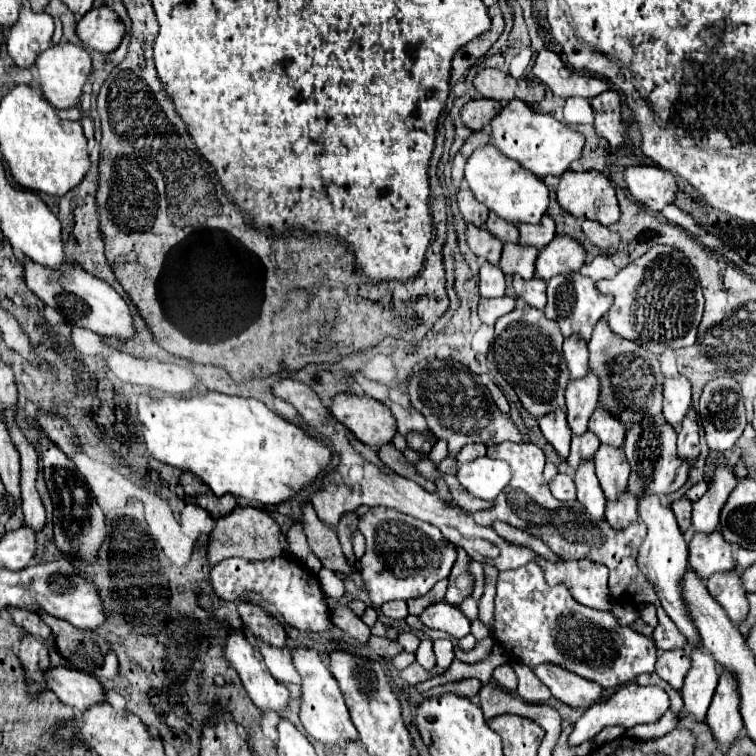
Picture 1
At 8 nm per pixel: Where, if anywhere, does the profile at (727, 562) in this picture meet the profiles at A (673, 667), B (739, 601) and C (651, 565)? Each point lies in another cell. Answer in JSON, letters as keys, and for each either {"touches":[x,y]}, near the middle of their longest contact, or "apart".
{"A":"apart","B":{"touches":[719,572]},"C":{"touches":[688,553]}}

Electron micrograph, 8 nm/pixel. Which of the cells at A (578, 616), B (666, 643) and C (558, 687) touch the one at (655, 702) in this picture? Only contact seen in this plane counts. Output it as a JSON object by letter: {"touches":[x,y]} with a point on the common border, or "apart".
{"A":{"touches":[623,685]},"B":"apart","C":{"touches":[595,703]}}

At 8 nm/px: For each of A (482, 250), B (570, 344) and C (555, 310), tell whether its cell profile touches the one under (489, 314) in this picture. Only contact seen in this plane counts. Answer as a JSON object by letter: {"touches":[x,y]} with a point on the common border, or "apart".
{"A":"apart","B":"apart","C":"apart"}

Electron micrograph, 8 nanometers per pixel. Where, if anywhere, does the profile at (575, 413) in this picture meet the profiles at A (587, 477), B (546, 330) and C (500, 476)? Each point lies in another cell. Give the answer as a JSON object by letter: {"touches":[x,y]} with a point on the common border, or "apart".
{"A":"apart","B":{"touches":[564,395]},"C":"apart"}

